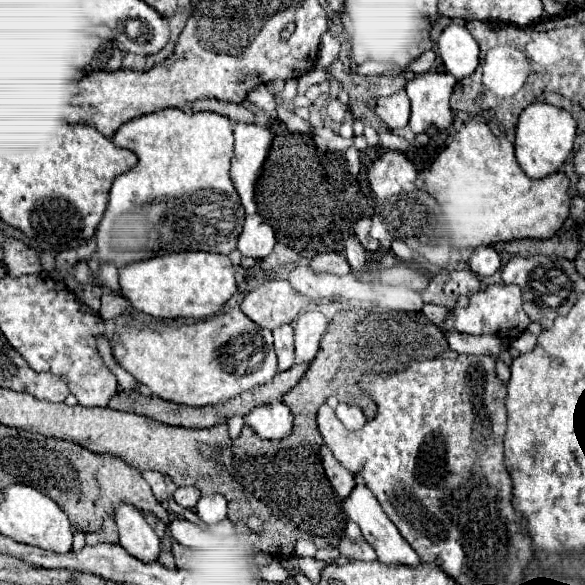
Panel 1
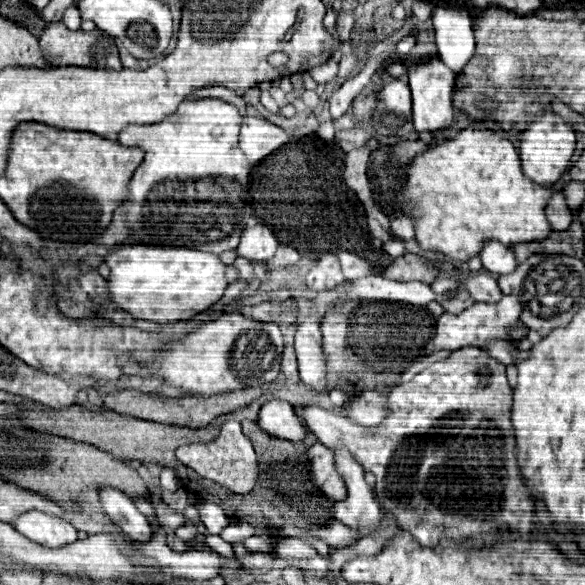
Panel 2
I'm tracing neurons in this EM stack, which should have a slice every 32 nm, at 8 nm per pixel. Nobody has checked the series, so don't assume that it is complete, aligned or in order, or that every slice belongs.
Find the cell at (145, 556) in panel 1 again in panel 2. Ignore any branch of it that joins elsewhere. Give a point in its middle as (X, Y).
(113, 502)

